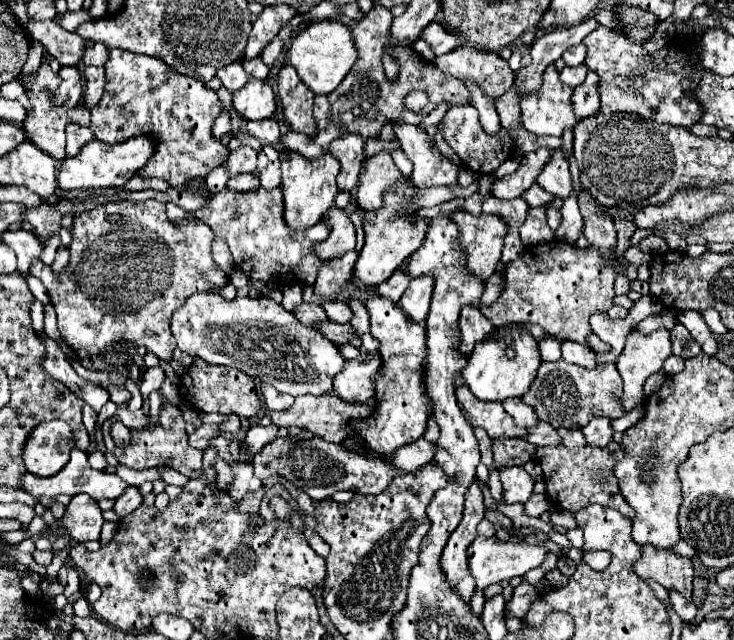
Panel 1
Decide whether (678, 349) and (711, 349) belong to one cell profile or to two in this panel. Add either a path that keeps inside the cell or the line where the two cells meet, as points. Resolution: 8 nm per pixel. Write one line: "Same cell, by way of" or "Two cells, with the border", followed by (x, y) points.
Two cells, with the border (678, 322), (682, 323), (688, 329), (688, 332), (692, 335), (692, 338), (694, 338), (694, 340), (696, 341), (696, 344), (700, 345), (702, 354)

